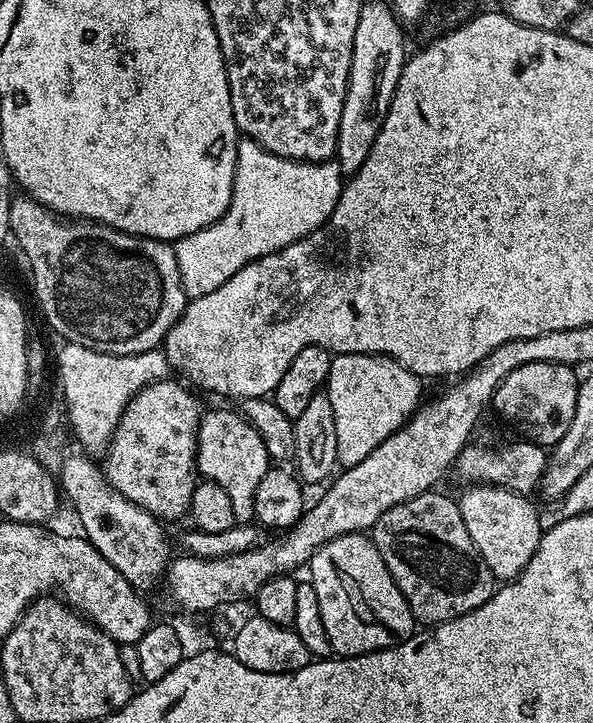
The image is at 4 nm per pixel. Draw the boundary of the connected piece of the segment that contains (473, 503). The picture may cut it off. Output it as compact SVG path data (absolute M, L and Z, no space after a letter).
M474 484L463 489L464 493L458 496L458 503L462 510L462 522L466 522L466 534L470 534L470 542L482 554L486 566L490 566L492 575L497 581L507 582L516 577L534 558L534 550L538 550L538 542L542 535L542 516L531 504L527 495L511 492L505 488L499 488L497 484Z

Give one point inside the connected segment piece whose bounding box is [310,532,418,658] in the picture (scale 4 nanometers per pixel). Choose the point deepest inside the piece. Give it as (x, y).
(341, 564)

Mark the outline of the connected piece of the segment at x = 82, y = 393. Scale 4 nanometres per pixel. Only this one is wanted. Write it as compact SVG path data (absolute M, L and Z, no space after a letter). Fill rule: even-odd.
M65 343L63 347L56 356L56 368L60 371L58 381L62 384L64 398L68 403L71 435L75 438L77 436L89 448L85 448L89 453L103 453L126 406L147 384L169 375L168 360L160 350L115 356L77 344Z

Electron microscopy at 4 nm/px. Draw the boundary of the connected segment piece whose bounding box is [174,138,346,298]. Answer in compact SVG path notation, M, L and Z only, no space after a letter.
M241 139L236 146L236 173L230 206L221 220L175 241L180 276L186 281L189 297L218 290L243 264L261 260L271 252L290 246L330 218L346 183L335 159L313 164L267 152L255 140Z

